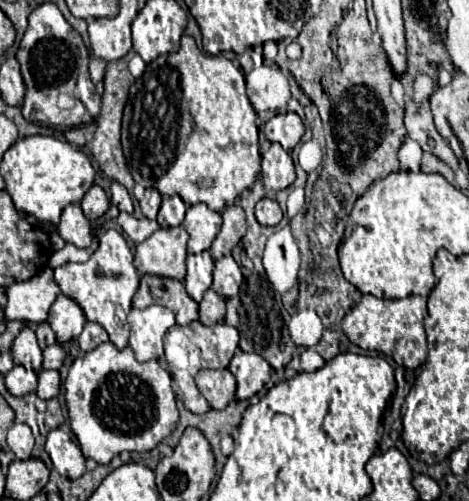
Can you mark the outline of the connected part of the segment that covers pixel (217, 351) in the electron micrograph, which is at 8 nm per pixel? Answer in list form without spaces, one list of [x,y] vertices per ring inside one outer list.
[[[192,322],[188,326],[172,326],[164,338],[164,358],[170,366],[172,378],[178,386],[178,392],[182,394],[184,406],[194,414],[206,414],[210,410],[210,404],[200,394],[200,390],[194,384],[194,376],[202,368],[228,368],[236,348],[240,342],[240,334],[234,326],[228,326],[226,322],[216,322],[212,326],[204,326],[202,322]]]

